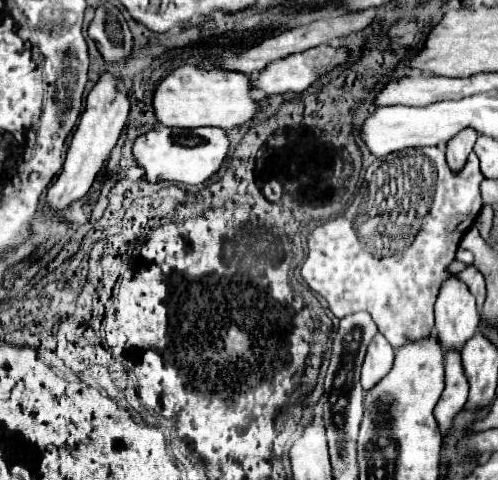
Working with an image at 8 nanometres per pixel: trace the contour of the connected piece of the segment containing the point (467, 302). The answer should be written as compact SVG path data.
M451 277L441 285L435 303L437 339L445 349L463 349L463 343L479 329L479 313L469 287Z

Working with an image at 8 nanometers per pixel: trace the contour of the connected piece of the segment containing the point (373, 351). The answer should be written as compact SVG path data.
M377 331L377 335L373 337L373 343L369 343L369 349L367 349L367 355L363 361L363 369L361 369L363 389L365 391L371 389L381 377L385 377L387 371L391 369L391 365L393 365L393 347Z

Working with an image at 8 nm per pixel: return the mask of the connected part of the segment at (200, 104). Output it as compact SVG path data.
M183 65L163 77L153 93L153 115L163 127L221 127L233 129L255 117L257 93L251 91L249 77L235 71L199 71L193 65Z

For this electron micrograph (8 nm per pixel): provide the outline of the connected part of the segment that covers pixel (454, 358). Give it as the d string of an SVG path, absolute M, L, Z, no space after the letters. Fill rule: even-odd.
M445 353L445 391L435 407L435 419L439 421L439 431L445 437L451 427L451 419L467 401L469 383L463 373L461 353Z

